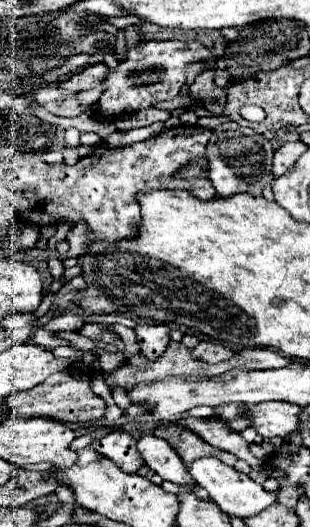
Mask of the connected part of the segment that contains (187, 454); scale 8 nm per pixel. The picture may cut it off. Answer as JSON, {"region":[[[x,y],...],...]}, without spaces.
{"region":[[[180,427],[156,429],[156,431],[158,431],[158,435],[162,439],[170,441],[170,445],[176,449],[180,459],[184,461],[186,469],[188,469],[188,465],[192,461],[196,461],[200,457],[216,457],[216,459],[220,459],[226,465],[234,465],[238,461],[236,455],[232,455],[228,451],[222,451],[222,449],[216,449],[216,447],[210,447],[208,443],[200,441],[200,437],[192,435],[192,431],[186,431],[186,429],[180,429]]]}

